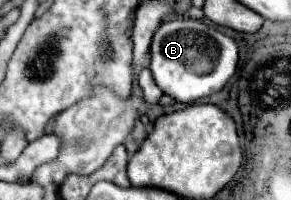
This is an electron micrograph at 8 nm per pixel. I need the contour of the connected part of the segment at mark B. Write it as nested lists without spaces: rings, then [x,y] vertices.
[[[175,19],[161,23],[153,35],[149,53],[149,69],[155,83],[165,95],[179,103],[193,103],[221,91],[237,71],[239,61],[237,43],[199,19]]]

